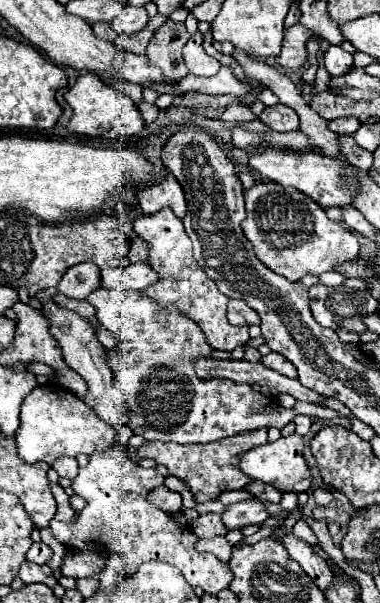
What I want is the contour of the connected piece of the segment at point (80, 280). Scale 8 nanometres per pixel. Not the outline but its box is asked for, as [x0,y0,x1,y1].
[58,262,100,300]

